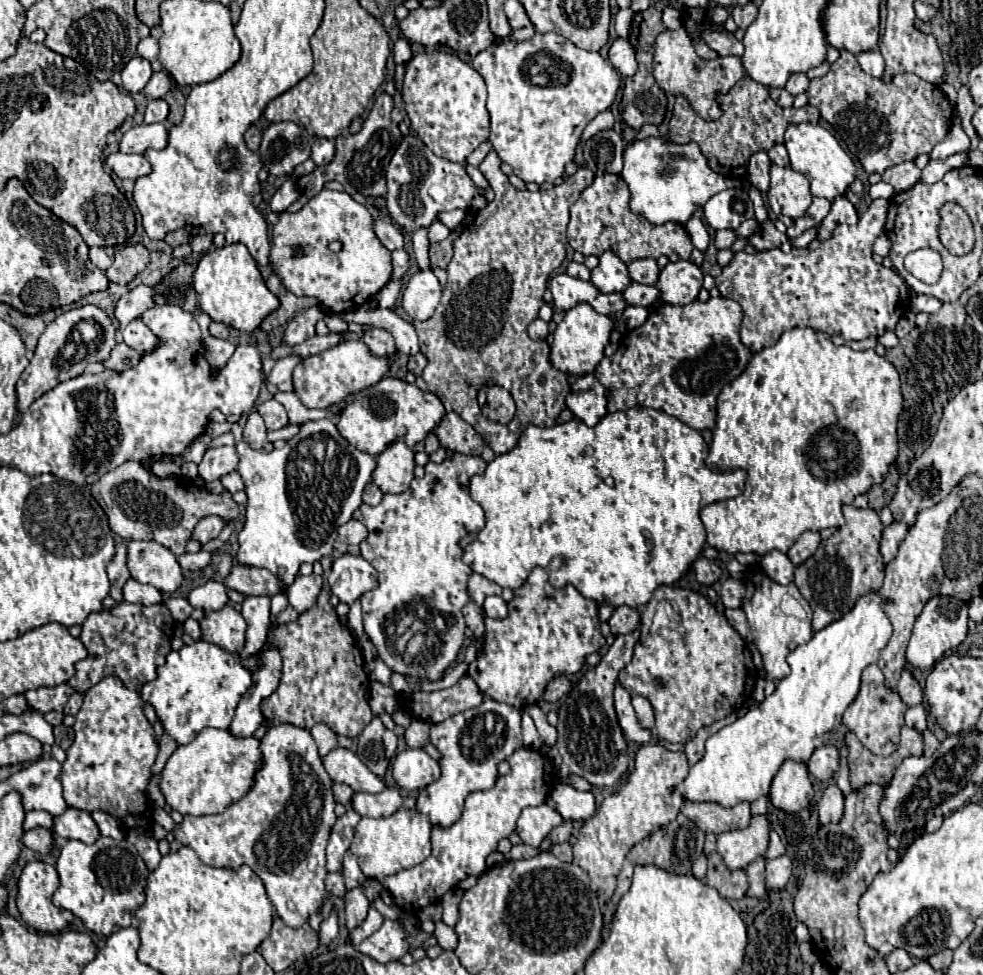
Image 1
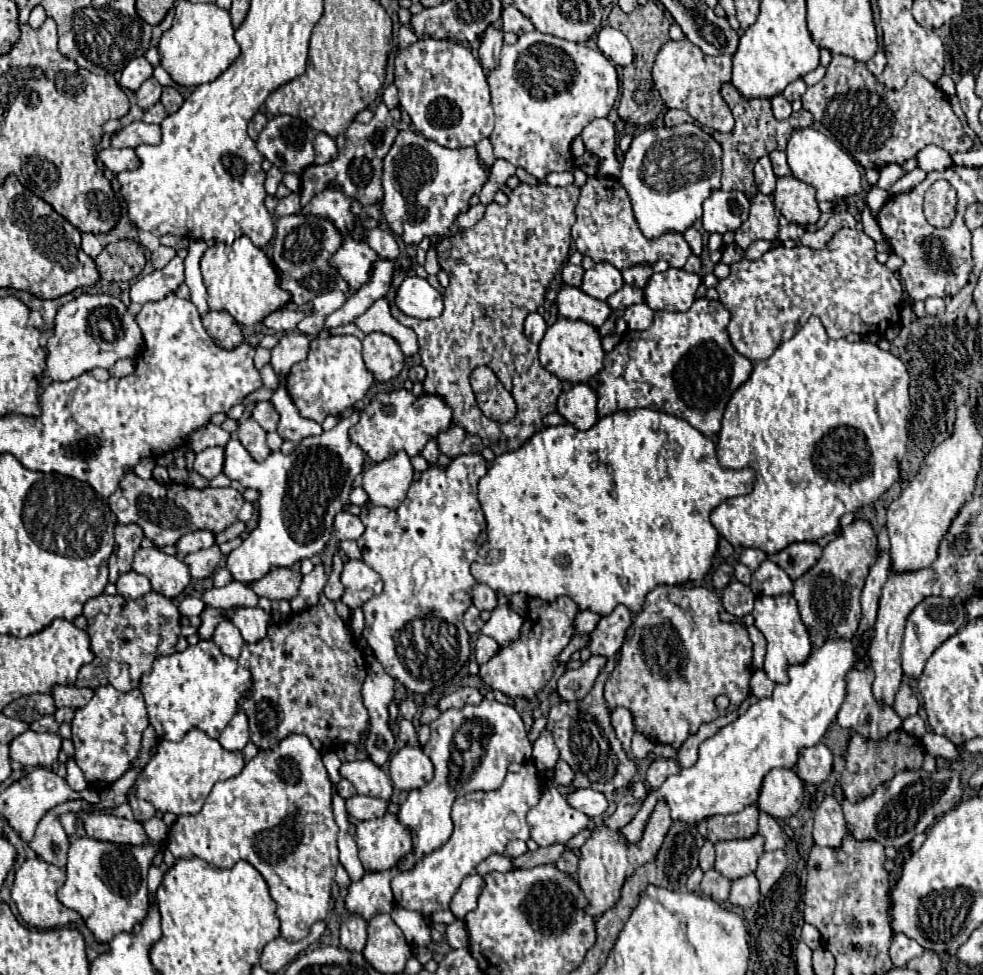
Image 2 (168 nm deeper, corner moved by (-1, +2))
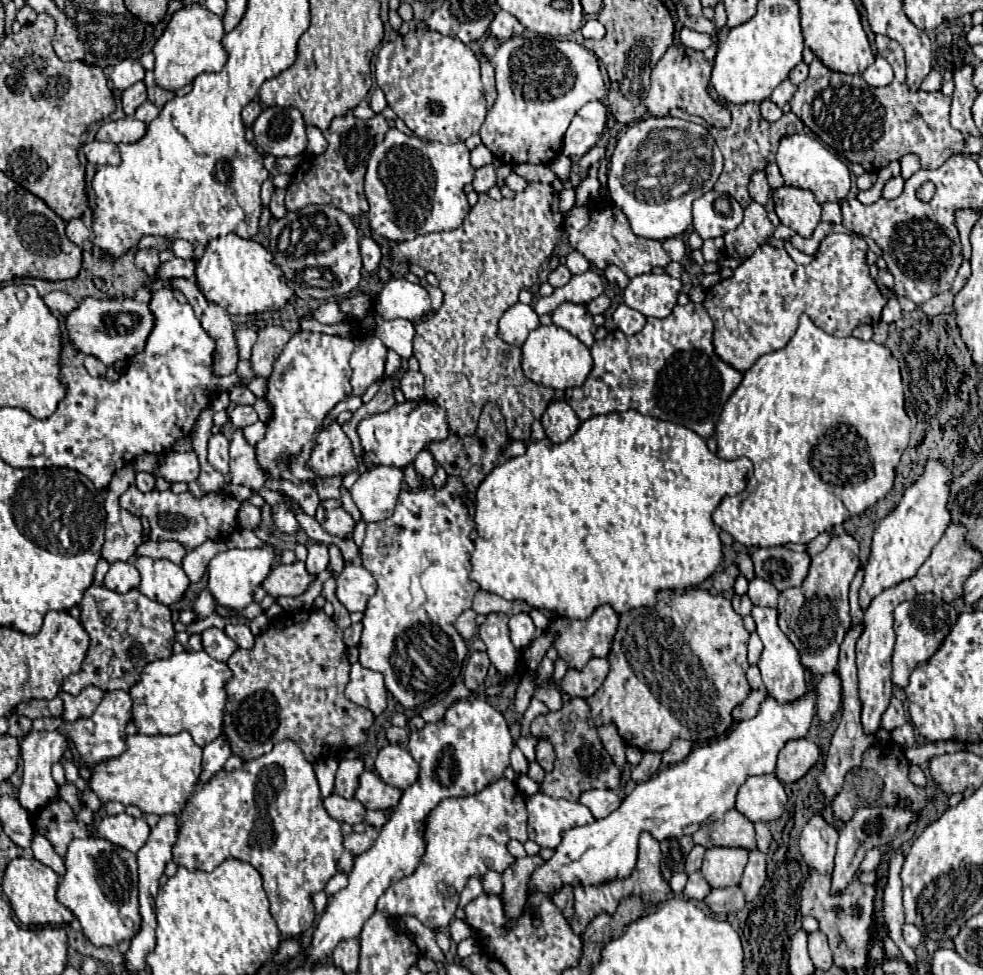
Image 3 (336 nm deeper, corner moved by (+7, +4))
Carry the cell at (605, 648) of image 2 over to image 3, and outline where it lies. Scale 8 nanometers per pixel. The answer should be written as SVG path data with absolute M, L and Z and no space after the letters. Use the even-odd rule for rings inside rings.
M599 606L593 616L589 616L587 620L571 620L571 618L553 618L547 626L547 632L555 634L553 640L553 648L557 650L559 658L567 662L569 668L581 670L591 658L595 656L607 656L611 650L611 638L615 636L617 630L617 622L619 616L611 606Z

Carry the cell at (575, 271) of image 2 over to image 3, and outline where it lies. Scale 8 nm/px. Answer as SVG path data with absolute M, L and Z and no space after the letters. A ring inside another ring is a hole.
M559 264L559 266L549 274L549 284L551 284L553 288L559 288L559 286L565 286L565 284L569 282L569 278L571 278L571 272L567 270L567 266L565 266L565 264Z

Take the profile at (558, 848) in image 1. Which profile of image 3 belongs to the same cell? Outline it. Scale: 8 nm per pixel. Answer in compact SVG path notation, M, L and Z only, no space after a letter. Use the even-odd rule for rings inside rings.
M563 886L555 896L553 896L553 904L563 912L563 916L571 922L573 918L573 888L571 886Z

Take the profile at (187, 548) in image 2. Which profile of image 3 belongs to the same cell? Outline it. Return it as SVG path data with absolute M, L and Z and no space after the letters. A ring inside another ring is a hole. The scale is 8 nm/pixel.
M147 540L143 542L135 556L149 556L149 558L163 558L163 560L171 560L173 564L181 564L183 562L183 556L185 556L185 550L179 542L175 540L165 540L165 542L153 542L153 540Z

